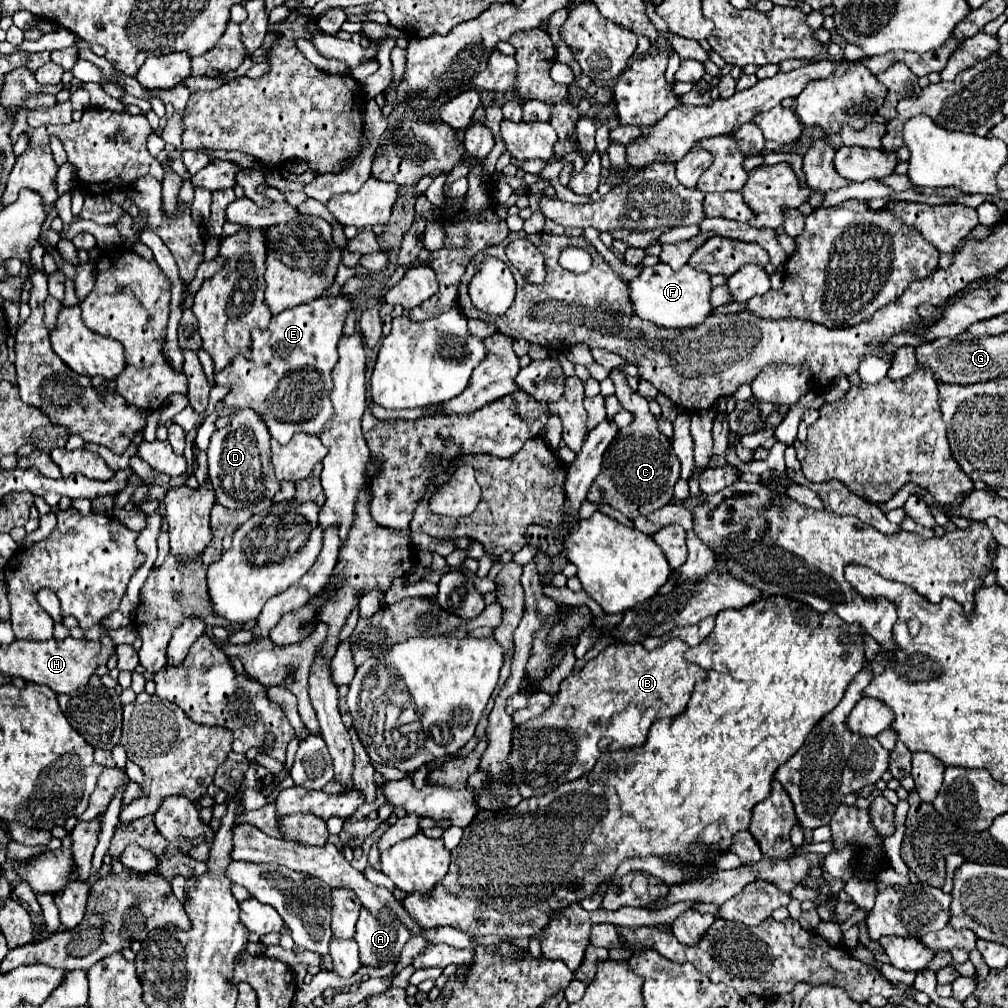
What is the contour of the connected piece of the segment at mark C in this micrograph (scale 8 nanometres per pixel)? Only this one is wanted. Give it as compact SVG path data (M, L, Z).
M614 367L610 371L610 379L614 381L616 397L620 399L622 407L634 413L634 421L632 425L620 429L618 437L614 437L610 443L610 449L602 461L602 471L588 491L588 501L608 503L622 511L628 519L634 519L638 515L648 515L672 501L674 483L680 477L680 461L672 451L666 435L658 431L656 417L650 413L648 401L638 391L630 389L626 373Z

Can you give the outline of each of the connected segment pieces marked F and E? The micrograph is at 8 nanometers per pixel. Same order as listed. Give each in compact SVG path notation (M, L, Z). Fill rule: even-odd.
M658 263L654 267L644 267L638 277L634 277L628 283L630 289L630 303L634 313L642 321L650 321L658 327L670 327L670 329L686 329L690 325L702 323L712 307L708 301L710 295L710 275L690 269L684 265L682 269L674 271L666 263Z
M318 297L310 303L292 307L272 317L268 329L254 329L250 343L250 359L238 355L228 367L214 373L216 385L228 387L228 395L216 403L214 415L208 415L198 429L196 445L208 449L208 441L216 431L216 419L224 409L252 409L256 411L270 435L282 445L294 433L320 435L326 423L334 417L334 407L330 401L330 391L334 381L330 377L334 365L338 363L338 341L342 337L342 327L348 313L354 311L354 303L344 297ZM284 379L284 393L282 393Z

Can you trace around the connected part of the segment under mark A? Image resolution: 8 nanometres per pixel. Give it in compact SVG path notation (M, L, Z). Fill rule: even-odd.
M362 909L354 939L360 947L362 965L384 967L396 961L404 943L410 939L410 933L394 915L386 913L386 919L382 919Z

